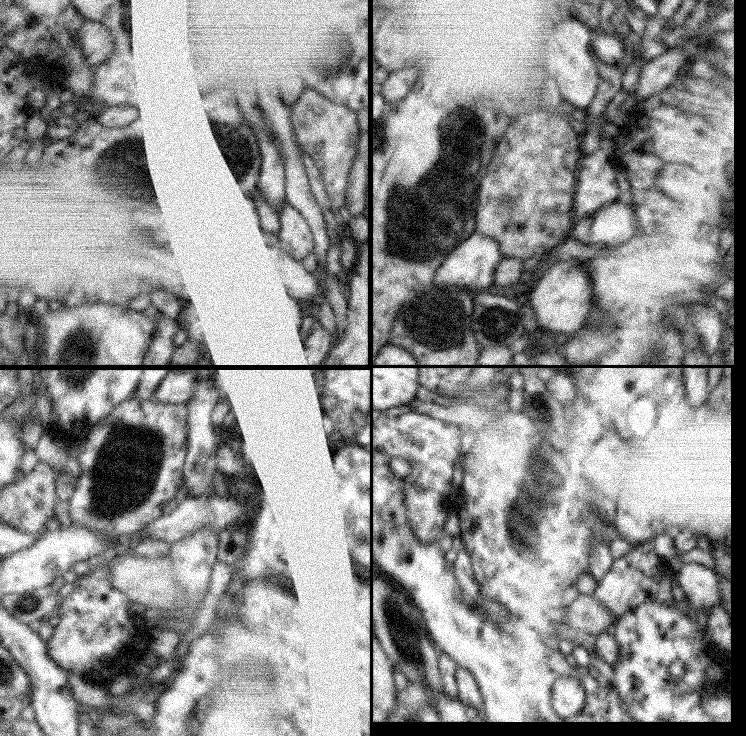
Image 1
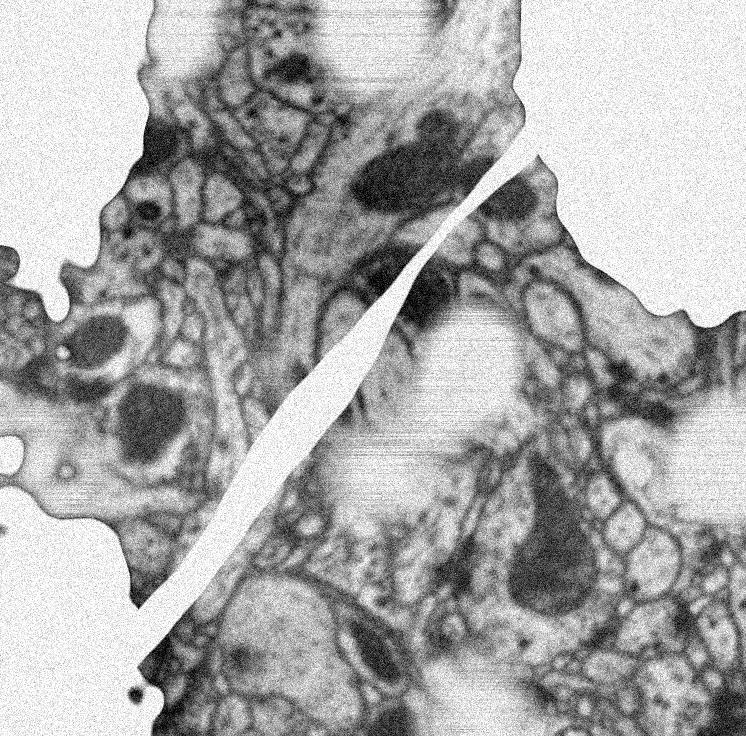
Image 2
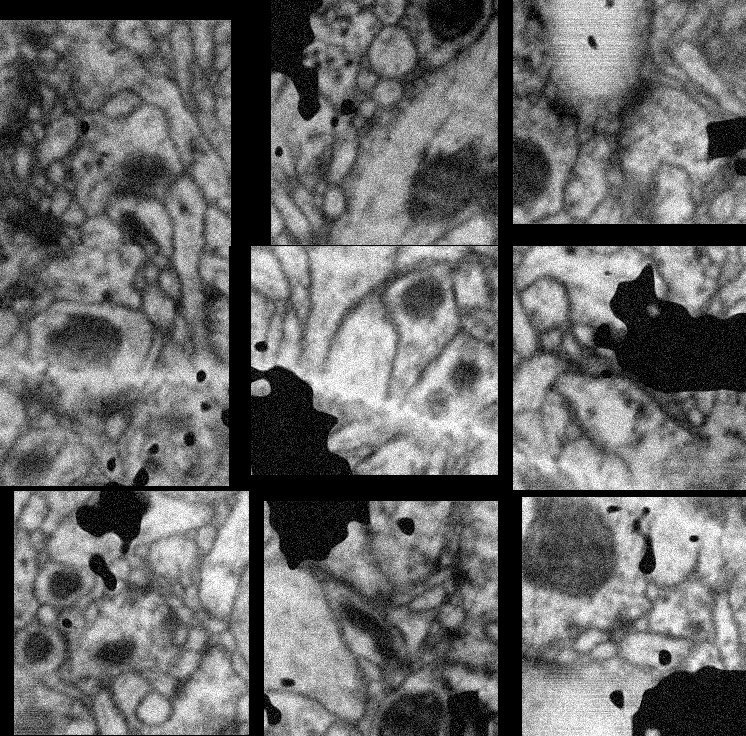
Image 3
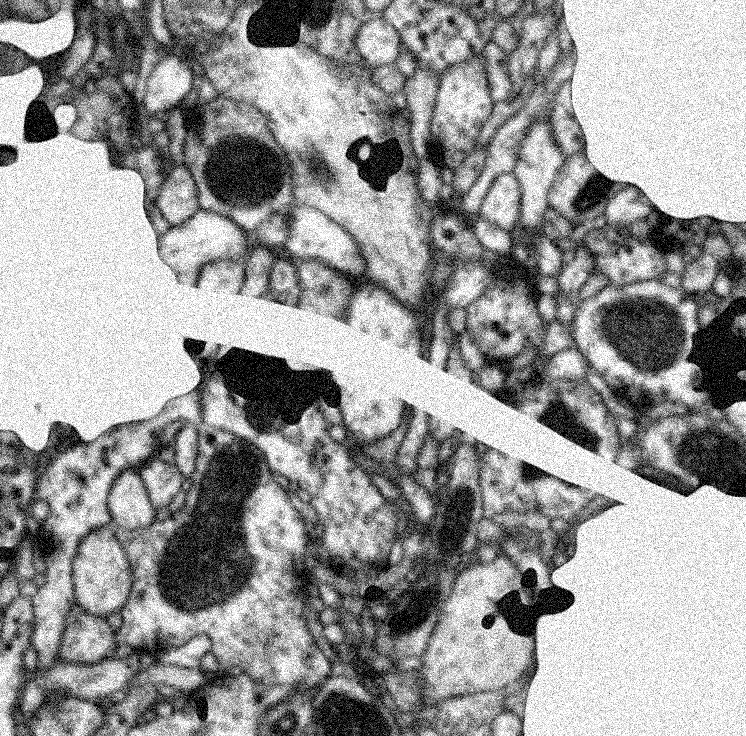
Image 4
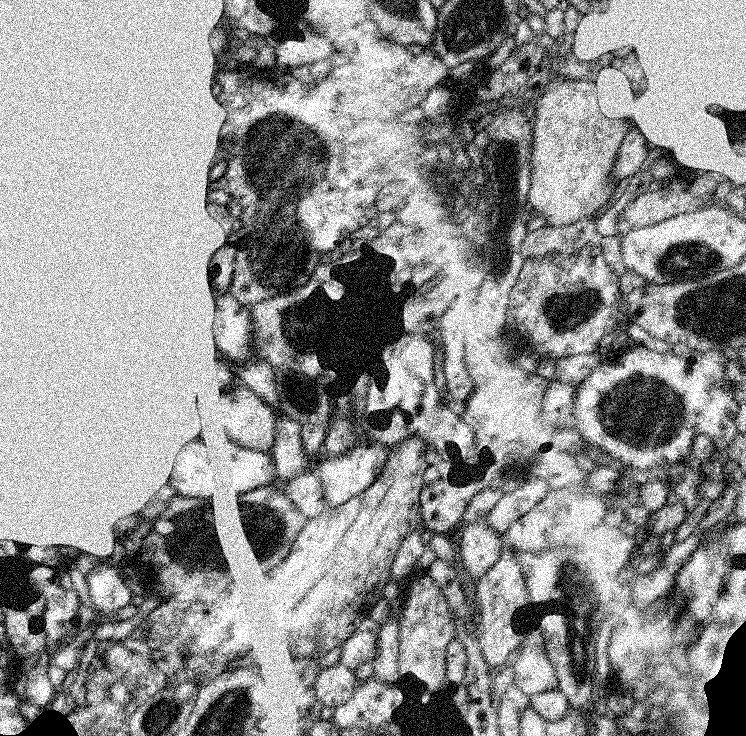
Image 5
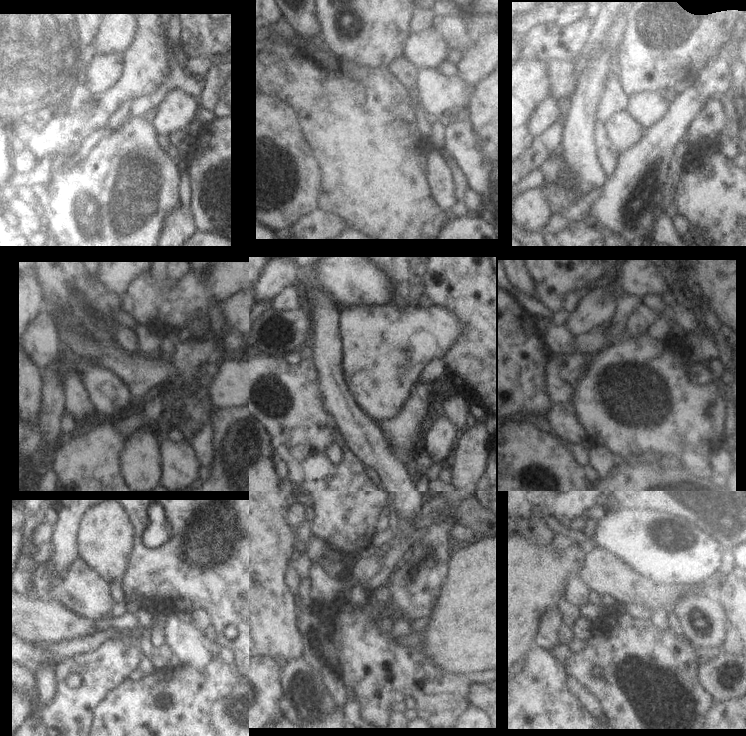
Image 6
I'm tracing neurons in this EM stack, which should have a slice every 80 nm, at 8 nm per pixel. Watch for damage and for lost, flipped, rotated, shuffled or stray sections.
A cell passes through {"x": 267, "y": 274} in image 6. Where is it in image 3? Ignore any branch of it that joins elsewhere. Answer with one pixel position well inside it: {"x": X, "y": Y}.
{"x": 526, "y": 340}

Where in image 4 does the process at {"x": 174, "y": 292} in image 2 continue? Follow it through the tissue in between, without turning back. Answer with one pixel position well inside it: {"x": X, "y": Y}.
{"x": 573, "y": 274}

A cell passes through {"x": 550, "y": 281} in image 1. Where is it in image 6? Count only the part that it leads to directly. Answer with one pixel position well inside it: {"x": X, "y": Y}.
{"x": 246, "y": 311}

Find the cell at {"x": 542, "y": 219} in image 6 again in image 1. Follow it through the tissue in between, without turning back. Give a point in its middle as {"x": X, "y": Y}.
{"x": 297, "y": 238}

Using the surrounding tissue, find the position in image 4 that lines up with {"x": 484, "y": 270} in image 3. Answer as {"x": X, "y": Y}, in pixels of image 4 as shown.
{"x": 261, "y": 264}

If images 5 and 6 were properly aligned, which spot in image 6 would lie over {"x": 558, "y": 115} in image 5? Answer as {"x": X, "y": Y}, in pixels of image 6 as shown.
{"x": 436, "y": 637}

